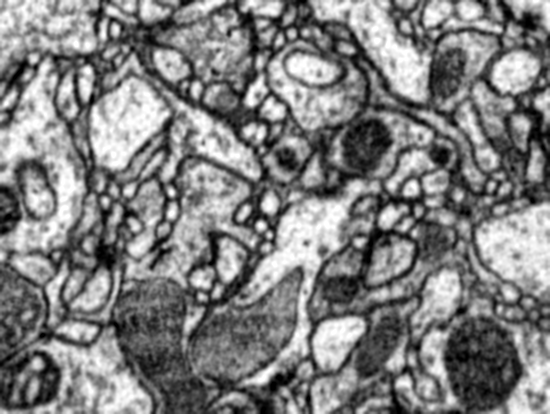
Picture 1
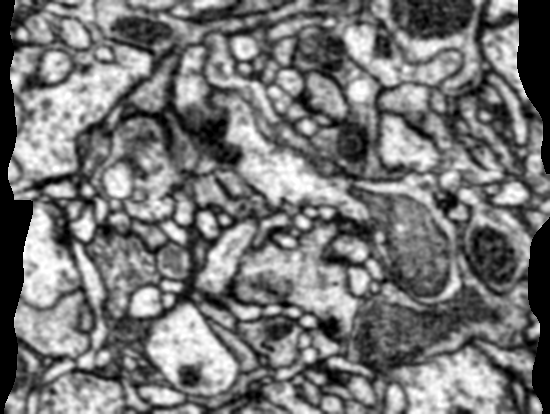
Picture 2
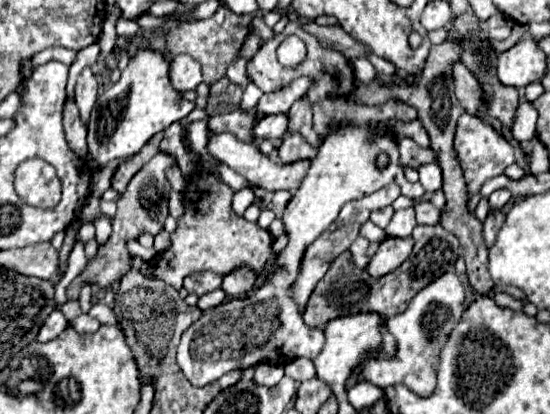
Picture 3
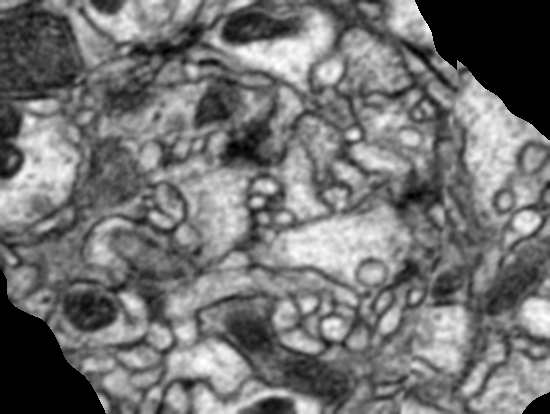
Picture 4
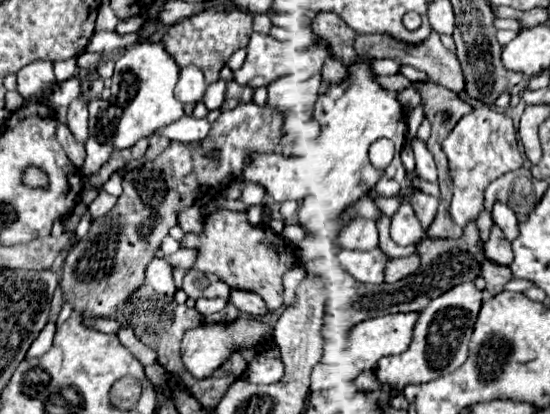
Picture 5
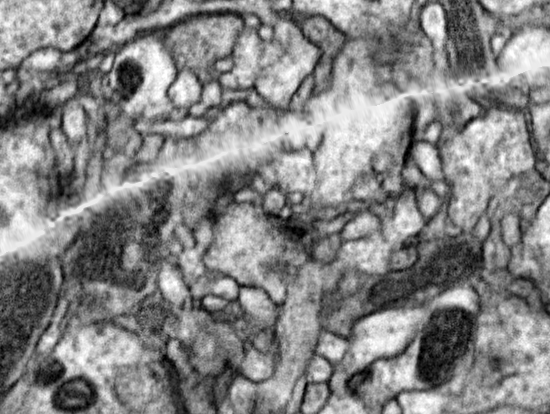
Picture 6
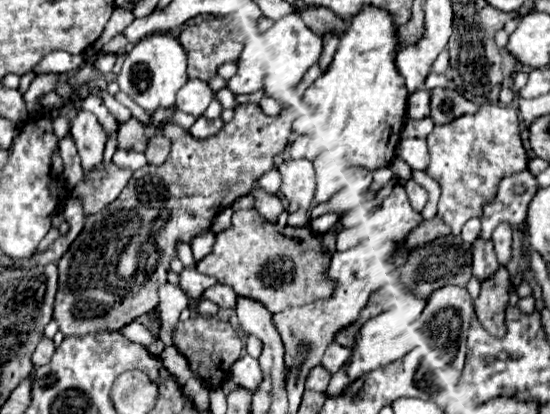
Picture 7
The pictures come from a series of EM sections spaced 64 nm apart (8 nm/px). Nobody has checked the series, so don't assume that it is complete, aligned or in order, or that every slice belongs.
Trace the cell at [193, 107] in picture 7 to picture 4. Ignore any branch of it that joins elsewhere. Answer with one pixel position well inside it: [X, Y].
[331, 69]

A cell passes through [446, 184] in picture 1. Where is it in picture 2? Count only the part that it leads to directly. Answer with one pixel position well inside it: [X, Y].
[243, 45]

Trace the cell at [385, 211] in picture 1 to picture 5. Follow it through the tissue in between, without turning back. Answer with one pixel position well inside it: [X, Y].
[368, 208]

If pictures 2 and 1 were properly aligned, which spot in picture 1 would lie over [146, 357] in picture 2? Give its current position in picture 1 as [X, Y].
[122, 72]

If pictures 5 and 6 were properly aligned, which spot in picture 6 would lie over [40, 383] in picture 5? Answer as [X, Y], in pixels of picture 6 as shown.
[53, 373]

